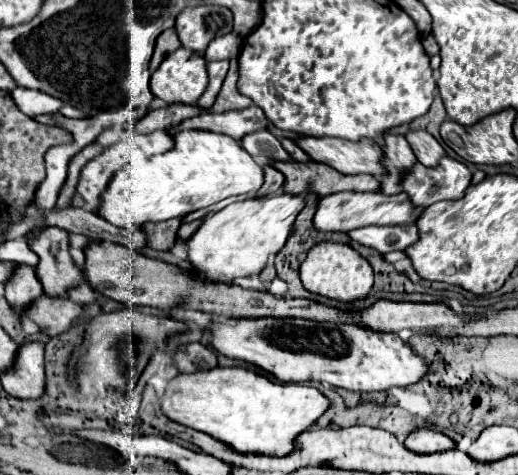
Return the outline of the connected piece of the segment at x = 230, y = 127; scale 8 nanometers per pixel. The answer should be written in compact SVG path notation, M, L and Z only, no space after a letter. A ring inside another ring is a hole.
M251 105L247 109L227 111L221 115L207 111L207 113L201 113L197 117L185 119L175 127L169 127L167 131L171 135L175 135L175 133L179 133L179 129L207 129L213 133L223 133L223 135L241 139L247 133L253 133L257 129L265 129L267 125L269 125L269 121L265 119L263 111L257 105Z

